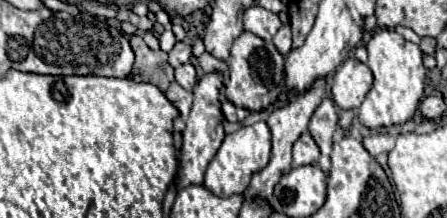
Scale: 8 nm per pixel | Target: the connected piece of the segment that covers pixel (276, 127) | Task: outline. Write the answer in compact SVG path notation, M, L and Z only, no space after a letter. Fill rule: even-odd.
M318 77L312 81L312 85L308 85L306 89L302 91L296 91L292 89L288 93L288 101L284 107L278 107L270 113L268 117L268 127L270 127L270 133L272 133L272 157L270 157L270 163L268 167L264 167L262 171L258 171L252 181L250 181L250 187L246 189L244 197L254 197L254 195L260 195L260 197L266 197L270 199L272 197L272 189L274 185L280 181L282 175L286 175L288 171L292 171L292 145L294 141L308 129L308 123L310 123L310 117L314 115L316 107L320 105L320 99L324 99L324 89L326 89L326 79L324 77Z

